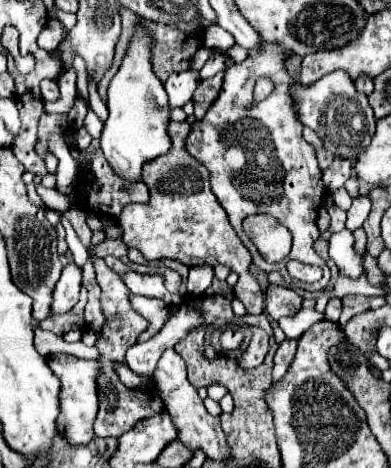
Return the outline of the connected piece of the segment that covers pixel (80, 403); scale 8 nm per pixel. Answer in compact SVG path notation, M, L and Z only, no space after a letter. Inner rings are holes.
M56 353L48 359L48 367L56 373L60 379L60 415L56 419L58 433L70 443L70 445L88 445L94 437L92 425L98 413L98 389L96 389L96 377L100 373L100 363L98 361L86 361L78 359L74 355L66 353Z

